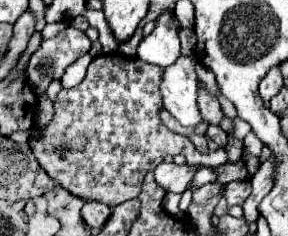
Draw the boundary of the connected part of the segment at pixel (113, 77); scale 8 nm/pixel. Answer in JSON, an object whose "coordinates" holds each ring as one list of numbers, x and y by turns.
{"coordinates":[[106,54,106,56,98,56,98,58,94,58,94,60,90,62,88,72,86,72,86,78,84,78,76,88,72,88,72,90,60,90,60,94,58,94,58,98,56,98,56,104,54,104,54,120,50,122,48,128,44,128,44,136,42,136,40,140,28,140,28,144,30,144,30,148,32,148,32,152,34,152,36,160,38,160,38,164,46,170,46,174,54,180,54,184,66,188,68,192,72,192,74,196,78,196,78,198,82,198,82,200,86,200,86,202,94,200,94,202,102,202,102,204,114,208,114,206,118,206,118,204,122,204,122,202,126,202,126,200,136,198,136,196,140,194,140,186,142,186,142,180,144,180,146,172,154,170,166,156,184,154,186,160,188,160,188,164,200,164,200,166,212,166,212,168,226,164,226,160,228,160,226,150,216,150,216,152,206,152,206,154,202,154,200,150,194,148,194,144,192,144,190,140,184,140,184,136,178,136,178,134,170,132,170,130,160,122,160,110,164,108,162,96,160,96,162,74,164,74,164,70,162,70,160,66,148,64,148,62,144,62,144,60,128,60,128,58,120,56,120,54]]}

